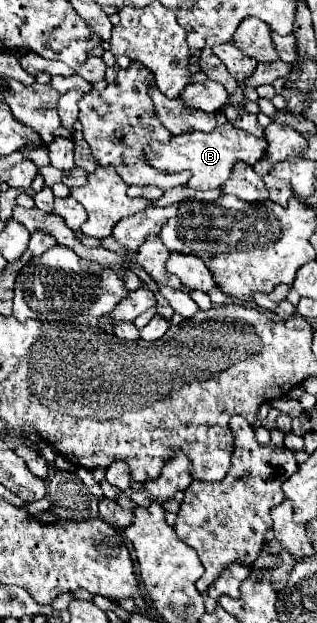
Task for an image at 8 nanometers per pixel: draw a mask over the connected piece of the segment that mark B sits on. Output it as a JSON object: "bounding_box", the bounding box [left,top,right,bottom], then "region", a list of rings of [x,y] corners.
{"bounding_box":[146,123,268,189],"region":[[[224,123],[210,133],[190,131],[190,133],[172,137],[168,143],[154,141],[146,149],[146,155],[150,165],[160,171],[166,171],[166,173],[178,173],[184,169],[192,171],[192,179],[188,181],[188,185],[194,189],[222,189],[222,185],[230,179],[232,167],[236,165],[236,161],[254,165],[264,155],[266,149],[268,149],[266,139],[254,137],[242,129],[236,129],[230,123]]]}

